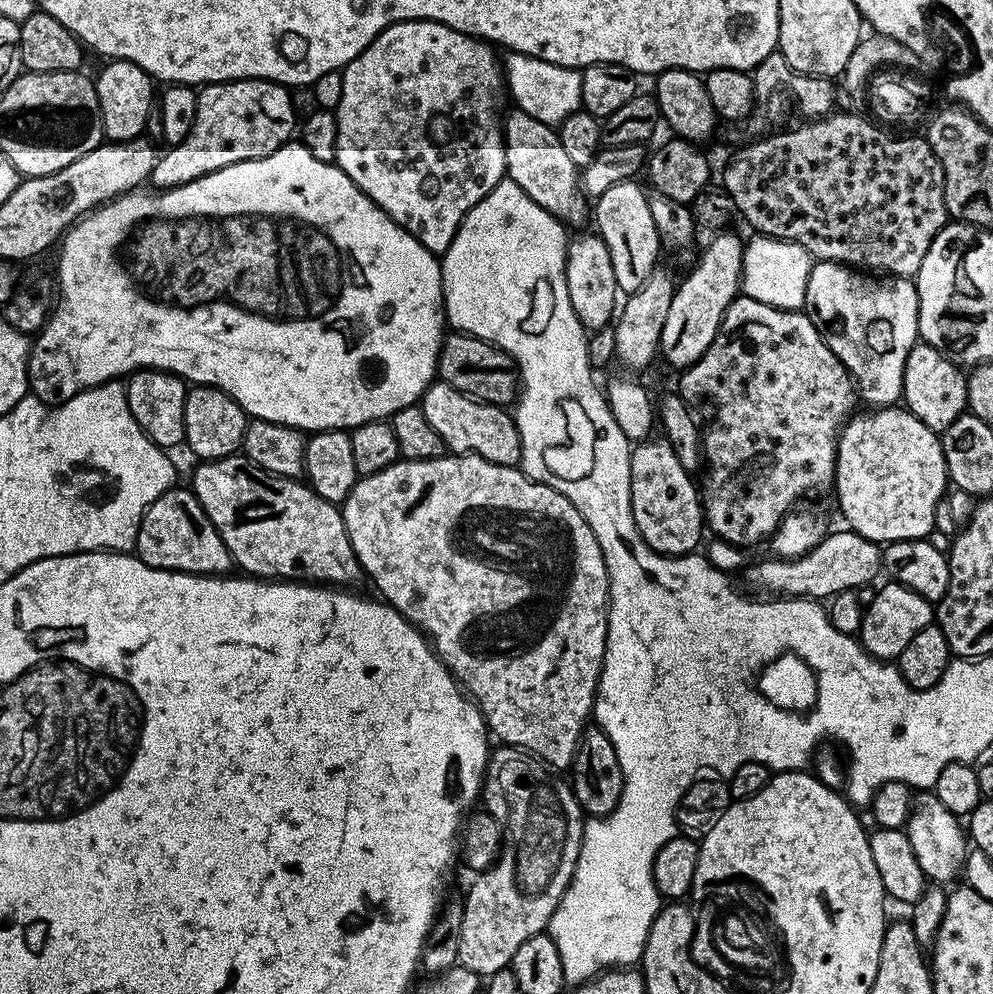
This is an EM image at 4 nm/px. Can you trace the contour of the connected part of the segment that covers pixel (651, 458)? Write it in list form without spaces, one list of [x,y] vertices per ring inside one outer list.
[[[663,438],[637,443],[630,458],[630,502],[638,534],[655,552],[664,556],[686,556],[697,551],[700,535],[706,532],[704,506],[698,484],[678,462],[678,454]]]

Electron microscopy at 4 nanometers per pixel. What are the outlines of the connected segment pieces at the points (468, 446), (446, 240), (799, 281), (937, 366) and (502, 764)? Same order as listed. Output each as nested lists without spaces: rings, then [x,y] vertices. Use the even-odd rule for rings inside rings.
[[[434,382],[420,397],[418,406],[426,414],[430,426],[439,434],[445,449],[452,454],[481,456],[502,466],[516,466],[520,462],[520,439],[511,411],[498,404],[484,404],[471,396],[464,396],[454,386]]]
[[[403,20],[397,24],[391,24],[386,30],[382,30],[342,70],[342,102],[338,102],[335,108],[336,121],[338,122],[338,142],[336,143],[336,167],[340,168],[358,186],[358,190],[366,193],[381,210],[390,217],[398,226],[402,226],[426,250],[433,254],[442,254],[454,242],[466,214],[498,186],[498,182],[505,179],[506,146],[504,145],[504,129],[501,117],[496,117],[496,111],[500,108],[500,87],[505,87],[505,73],[502,71],[502,60],[496,57],[493,45],[474,36],[468,36],[465,32],[454,30],[445,24],[439,24],[433,20]]]
[[[755,235],[744,247],[741,268],[741,291],[754,298],[784,311],[799,311],[804,304],[806,282],[812,257],[804,247],[770,236]]]
[[[918,342],[906,358],[902,400],[907,411],[913,412],[931,432],[943,434],[946,426],[950,426],[954,418],[965,415],[968,407],[965,373],[948,357],[934,350],[934,346]]]
[[[496,746],[491,749],[488,757],[488,766],[484,770],[484,782],[482,785],[482,804],[483,807],[493,818],[500,824],[503,843],[500,846],[499,856],[495,863],[489,868],[481,871],[476,881],[468,888],[468,897],[463,897],[462,903],[464,913],[462,914],[462,930],[458,938],[458,964],[459,967],[475,972],[481,978],[493,976],[498,970],[509,967],[514,958],[514,954],[518,950],[518,946],[522,946],[522,942],[526,942],[526,938],[534,938],[541,935],[547,929],[550,918],[554,914],[554,910],[560,904],[560,899],[564,897],[564,891],[572,882],[572,876],[576,872],[576,863],[578,862],[578,854],[582,846],[582,838],[584,837],[584,826],[586,823],[585,813],[580,810],[580,803],[576,800],[576,795],[572,793],[572,785],[567,779],[559,780],[557,773],[549,768],[547,764],[543,764],[537,760],[535,756],[530,755],[522,748],[513,748],[511,746]]]

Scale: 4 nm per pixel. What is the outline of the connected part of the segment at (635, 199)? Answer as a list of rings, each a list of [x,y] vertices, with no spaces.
[[[636,180],[614,182],[610,190],[604,191],[594,200],[595,231],[609,250],[614,278],[619,291],[624,294],[638,291],[642,282],[646,282],[653,269],[661,263],[662,245],[658,226],[654,226],[654,214],[650,214],[649,193],[644,192],[645,185],[641,184]]]

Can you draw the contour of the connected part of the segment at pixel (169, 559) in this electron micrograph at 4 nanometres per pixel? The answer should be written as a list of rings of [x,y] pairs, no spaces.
[[[172,487],[148,507],[140,523],[135,555],[142,562],[171,572],[189,572],[195,576],[222,576],[231,573],[234,561],[226,542],[214,530],[214,522],[206,518],[206,510],[187,487]]]

